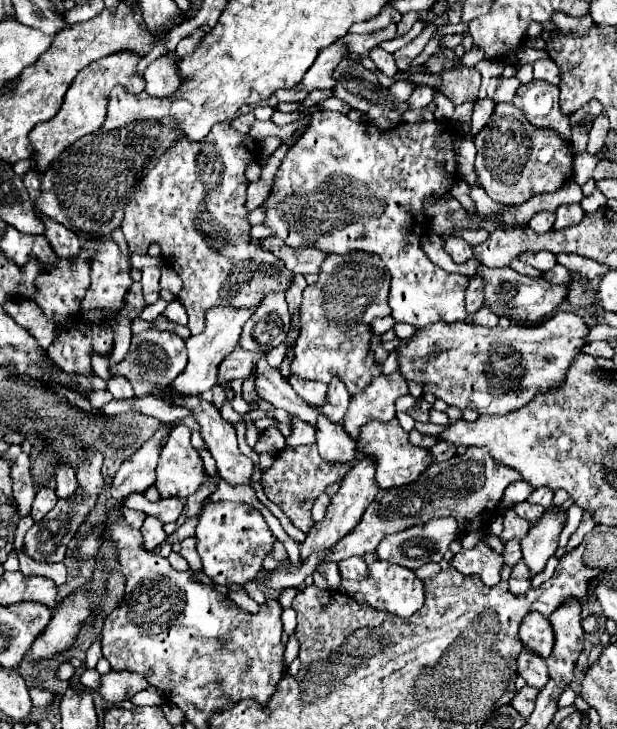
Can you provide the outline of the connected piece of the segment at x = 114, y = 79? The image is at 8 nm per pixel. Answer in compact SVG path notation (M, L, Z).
M121 50L119 54L111 54L111 56L105 56L93 64L89 64L85 70L81 70L81 74L77 74L77 78L73 80L73 84L69 86L69 90L65 94L61 110L51 120L37 124L29 134L29 138L33 142L35 158L37 158L37 168L41 172L47 170L49 162L57 154L61 154L61 150L65 150L69 144L73 144L77 138L99 130L99 126L105 120L109 92L113 90L115 84L123 84L131 94L141 94L145 90L145 78L137 72L139 60L141 60L139 54L133 54L131 50Z

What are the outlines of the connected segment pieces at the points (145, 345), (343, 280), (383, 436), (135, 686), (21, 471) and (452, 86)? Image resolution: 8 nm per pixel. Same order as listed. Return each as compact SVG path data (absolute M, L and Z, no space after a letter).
M145 330L141 334L133 334L131 338L131 348L125 356L123 362L111 366L111 374L125 376L131 386L135 396L147 396L147 394L157 394L157 390L163 390L177 378L187 366L187 354L185 354L185 340L179 338L171 330Z
M349 252L343 256L327 256L321 264L319 280L303 290L301 334L297 338L291 372L325 384L337 376L351 394L361 392L379 376L382 366L377 365L370 350L371 322L391 314L387 304L389 282L391 274L377 254Z
M393 418L393 422L371 422L369 426L361 428L361 442L357 444L357 452L359 458L365 458L365 454L373 454L373 458L377 458L377 484L381 488L393 488L393 486L405 486L415 482L431 464L433 458L429 456L429 452L425 448L417 448L411 444L409 448L409 434L399 426L397 418Z
M111 670L109 674L103 674L99 680L99 696L111 704L121 704L123 700L129 700L133 694L149 688L149 682L145 680L145 674L129 672L129 670Z
M11 446L3 458L13 458L10 476L13 481L17 510L19 510L19 516L23 518L29 514L31 502L35 498L35 488L29 472L29 456L19 446Z
M459 62L451 70L441 72L439 76L441 84L435 90L445 94L455 106L463 102L475 102L481 84L481 74L475 68L467 68Z

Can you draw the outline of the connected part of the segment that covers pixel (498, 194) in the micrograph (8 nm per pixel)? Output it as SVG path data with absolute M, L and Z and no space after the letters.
M497 104L489 124L475 136L475 172L485 192L501 204L523 204L541 192L559 190L573 176L571 144L561 142L553 130L537 130L521 118L513 104Z

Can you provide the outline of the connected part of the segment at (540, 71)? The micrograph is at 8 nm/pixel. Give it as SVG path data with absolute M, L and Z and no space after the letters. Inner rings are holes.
M541 58L541 60L533 62L533 78L545 80L551 84L559 84L561 72L559 72L559 66L551 58Z

